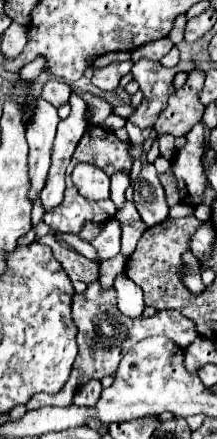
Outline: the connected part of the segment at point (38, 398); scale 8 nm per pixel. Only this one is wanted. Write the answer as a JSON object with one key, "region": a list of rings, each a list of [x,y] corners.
{"region":[[[99,281],[91,283],[85,293],[73,297],[73,321],[79,329],[77,333],[77,345],[79,345],[79,355],[73,363],[71,375],[63,389],[55,395],[49,393],[39,393],[27,401],[27,409],[39,409],[45,405],[57,405],[57,407],[69,407],[73,403],[73,395],[91,379],[103,379],[105,375],[115,373],[121,357],[141,339],[151,337],[151,335],[165,335],[171,341],[175,341],[179,347],[191,345],[199,335],[195,333],[195,325],[187,321],[179,311],[157,311],[149,319],[129,319],[117,309],[115,301],[115,289],[111,287],[109,291],[101,291]]]}

